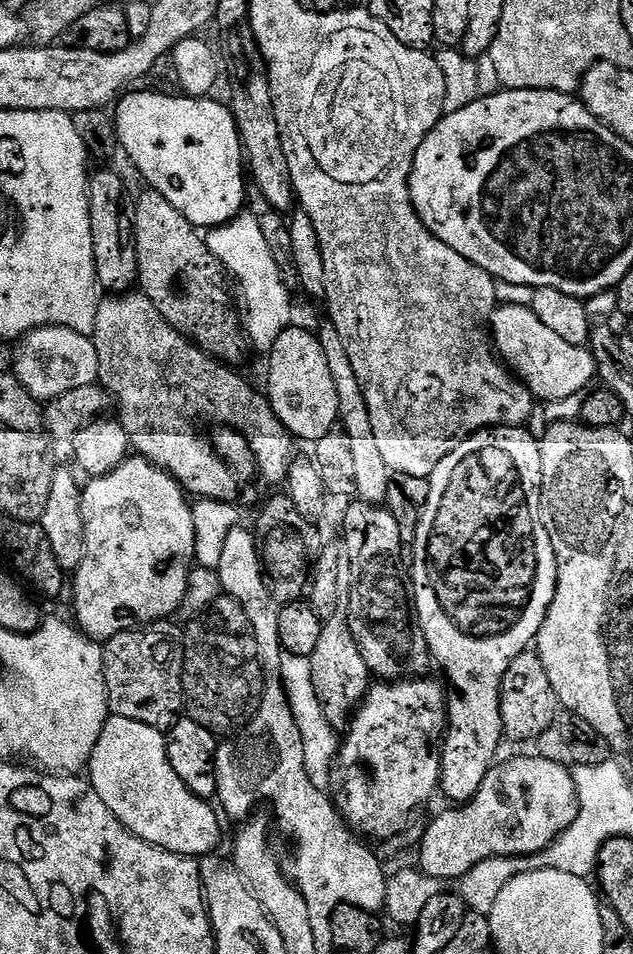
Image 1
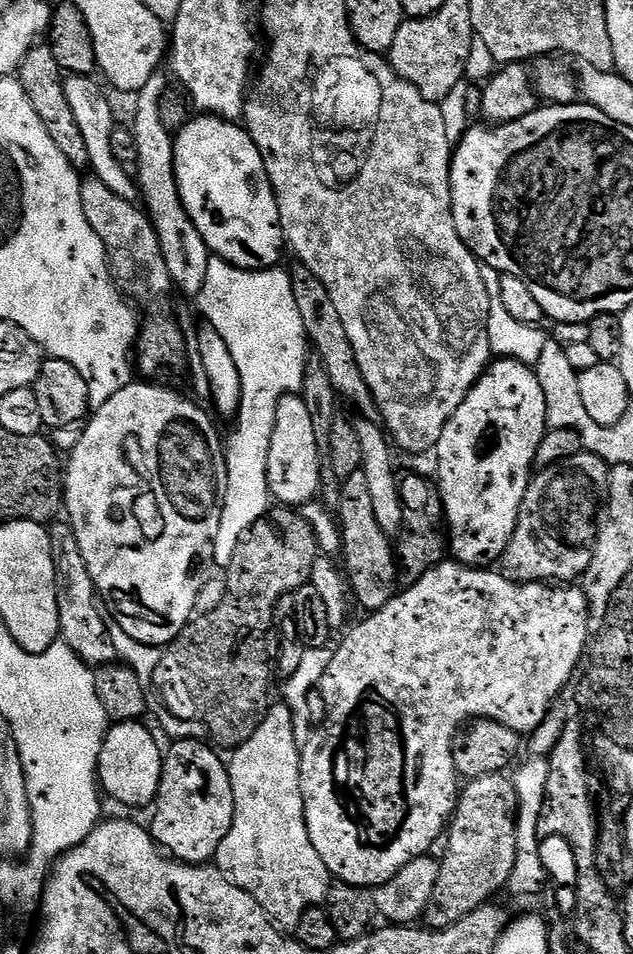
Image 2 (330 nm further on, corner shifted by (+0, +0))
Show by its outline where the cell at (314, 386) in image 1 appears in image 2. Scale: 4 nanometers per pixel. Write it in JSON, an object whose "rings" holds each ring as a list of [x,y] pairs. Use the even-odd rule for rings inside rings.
{"rings":[[[299,394],[284,396],[278,402],[268,451],[268,490],[271,499],[284,506],[303,506],[315,501],[320,490],[317,439],[306,402]]]}

